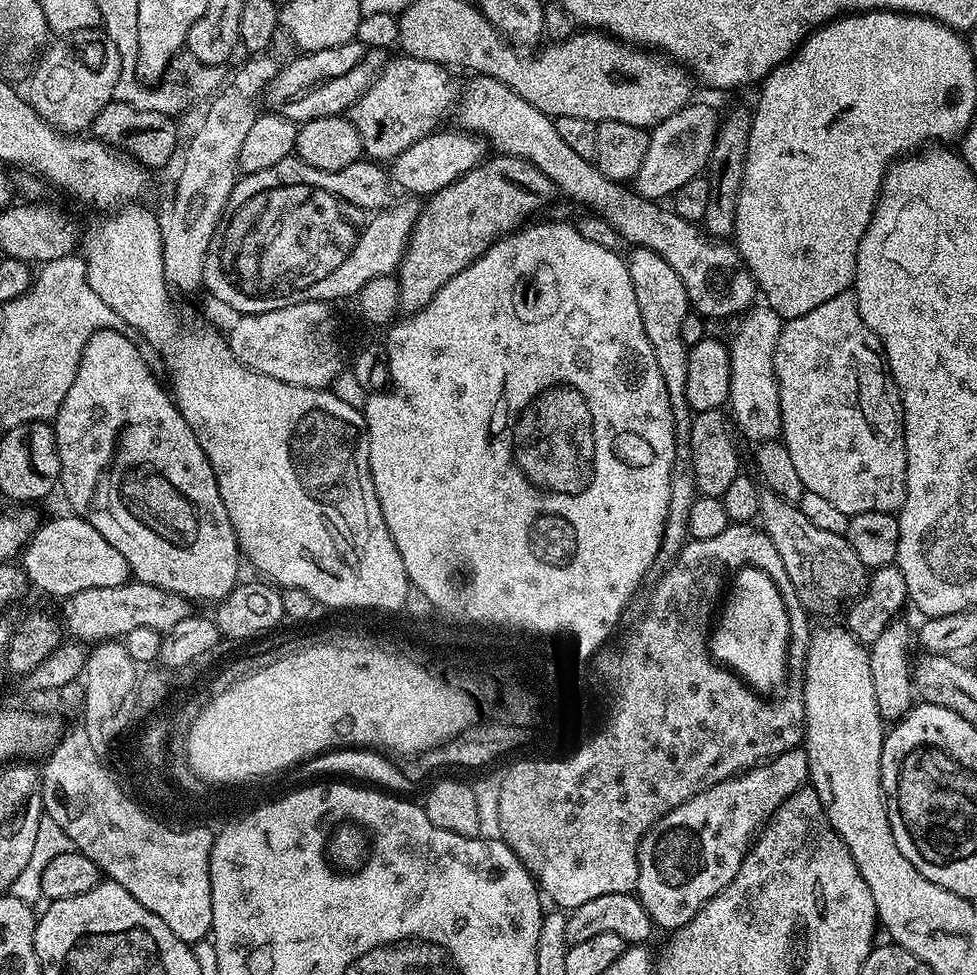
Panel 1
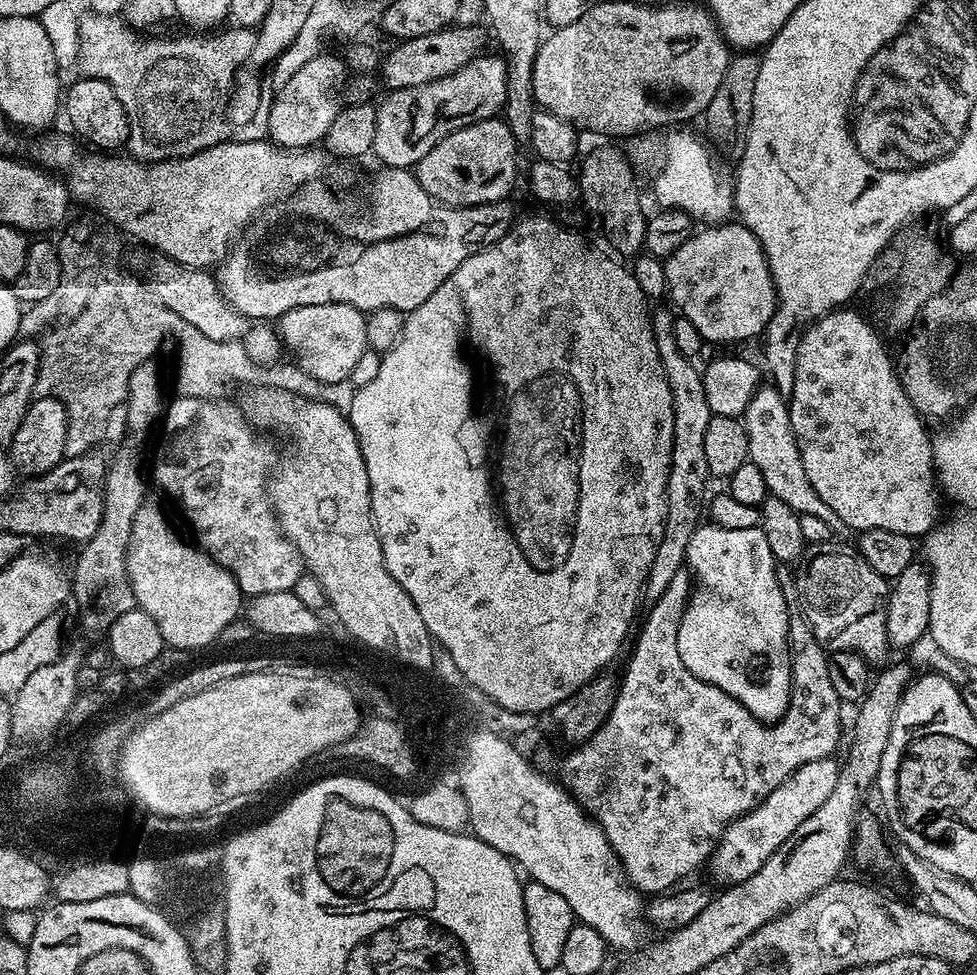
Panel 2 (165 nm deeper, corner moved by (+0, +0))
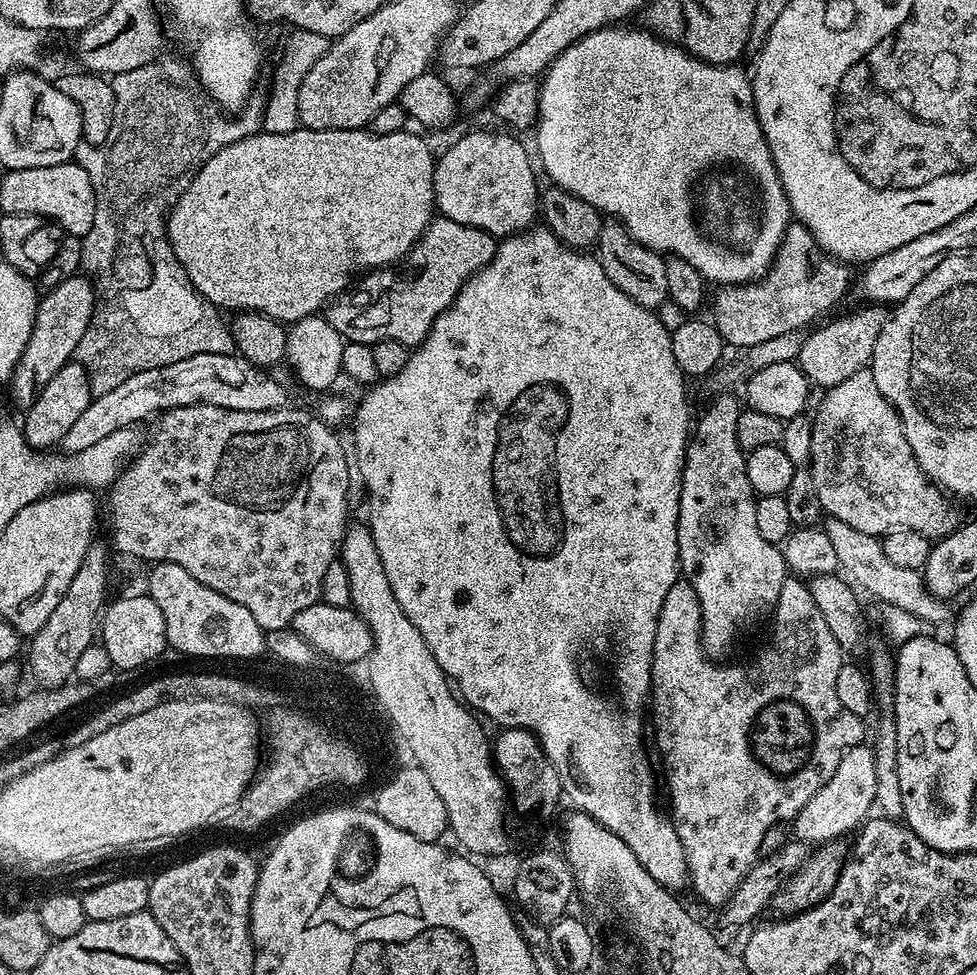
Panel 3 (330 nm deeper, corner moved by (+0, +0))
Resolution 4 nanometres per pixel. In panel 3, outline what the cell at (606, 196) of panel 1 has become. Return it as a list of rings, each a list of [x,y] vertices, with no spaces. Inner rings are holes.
[[[789,223],[788,231],[784,233],[784,239],[780,242],[780,249],[772,259],[772,267],[765,276],[750,284],[729,284],[715,289],[716,305],[712,308],[712,316],[710,315],[711,323],[715,324],[725,345],[732,347],[733,344],[736,350],[758,346],[758,342],[770,342],[770,338],[778,338],[781,334],[800,332],[815,325],[820,320],[819,316],[826,315],[847,294],[848,288],[850,292],[850,285],[854,280],[852,272],[853,269],[849,265],[822,251],[816,244],[816,239],[804,229],[803,224]]]

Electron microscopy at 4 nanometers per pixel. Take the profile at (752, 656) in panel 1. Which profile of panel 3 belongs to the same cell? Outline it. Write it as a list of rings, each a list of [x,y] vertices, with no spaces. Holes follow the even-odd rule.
[[[720,392],[709,406],[708,410],[703,414],[697,426],[693,427],[691,436],[689,437],[688,447],[685,449],[684,468],[681,472],[680,481],[680,509],[678,510],[678,550],[680,551],[680,567],[682,569],[683,579],[688,581],[688,585],[694,590],[694,594],[698,598],[698,606],[700,607],[700,642],[704,645],[705,652],[709,657],[720,658],[724,652],[724,647],[739,634],[740,628],[747,626],[751,620],[759,618],[763,612],[771,613],[778,602],[778,594],[782,594],[782,586],[785,580],[789,579],[790,571],[787,562],[784,560],[783,551],[777,545],[766,542],[766,538],[762,538],[762,533],[758,531],[758,520],[754,518],[754,510],[756,509],[757,497],[752,491],[749,478],[746,476],[745,453],[738,446],[737,442],[737,420],[742,411],[742,404],[732,395],[732,392]]]

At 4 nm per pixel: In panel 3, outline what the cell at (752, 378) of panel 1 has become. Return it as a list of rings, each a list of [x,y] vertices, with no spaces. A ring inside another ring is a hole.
[[[825,519],[822,529],[834,546],[837,554],[839,571],[843,573],[849,584],[855,586],[861,593],[869,592],[876,600],[881,600],[881,605],[898,610],[906,610],[906,614],[914,614],[925,625],[944,624],[953,619],[949,601],[940,600],[924,584],[924,577],[917,570],[906,570],[886,558],[886,550],[880,545],[881,537],[867,536],[854,526],[846,526],[846,522]],[[845,572],[845,573],[844,573]],[[864,591],[864,592],[863,592]]]

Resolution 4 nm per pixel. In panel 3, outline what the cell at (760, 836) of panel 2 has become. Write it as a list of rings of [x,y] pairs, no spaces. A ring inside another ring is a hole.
[[[871,747],[851,748],[838,762],[838,770],[804,806],[791,821],[795,839],[805,842],[827,842],[840,840],[853,828],[859,829],[866,817],[873,811],[876,802],[876,775],[874,774],[874,756]]]

